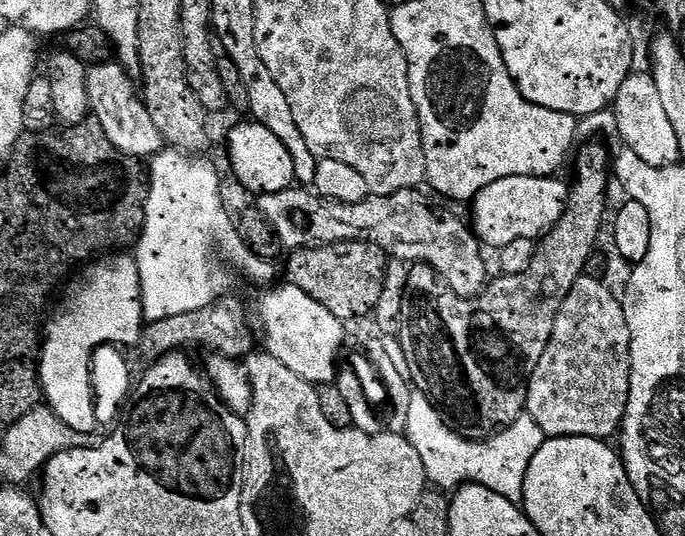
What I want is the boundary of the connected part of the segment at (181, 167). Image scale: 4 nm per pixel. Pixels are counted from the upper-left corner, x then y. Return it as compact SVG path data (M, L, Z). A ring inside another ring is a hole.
M161 150L151 157L144 229L134 248L145 321L202 310L202 306L210 306L218 299L224 284L216 277L216 260L212 257L216 244L221 254L237 264L254 283L264 284L276 276L277 265L258 258L244 244L237 221L233 217L231 220L224 209L220 176L204 158L179 150Z

